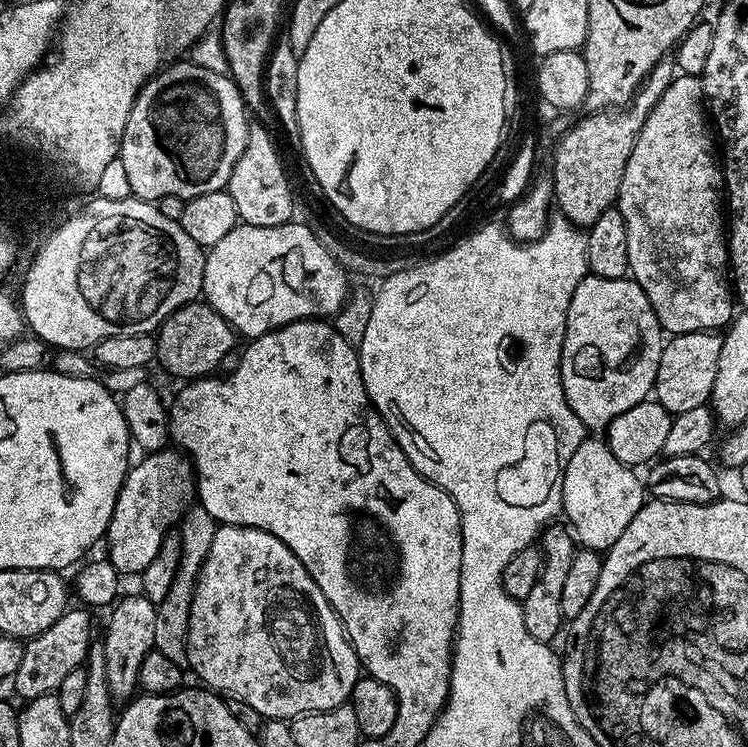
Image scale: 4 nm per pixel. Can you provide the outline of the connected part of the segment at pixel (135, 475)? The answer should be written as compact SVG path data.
M179 450L149 452L140 459L144 460L137 464L135 461L128 469L106 533L106 559L125 577L135 577L154 562L154 554L158 554L169 531L168 524L175 525L194 500L192 462L185 453Z

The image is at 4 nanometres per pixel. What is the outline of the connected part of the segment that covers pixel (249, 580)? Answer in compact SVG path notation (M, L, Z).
M220 524L217 527L214 542L210 545L210 554L206 554L206 562L198 574L198 582L190 606L187 667L193 668L197 678L201 680L197 681L201 685L207 686L211 691L223 694L233 700L247 702L248 705L254 706L254 710L258 710L258 714L262 718L289 722L296 716L307 712L330 710L345 703L351 697L356 681L362 676L360 659L356 657L352 643L348 641L344 625L341 624L335 610L330 606L326 594L322 594L322 590L318 590L318 582L314 582L314 578L310 578L306 566L302 566L298 557L281 540L274 538L274 534L263 532L257 528L243 528L237 524Z

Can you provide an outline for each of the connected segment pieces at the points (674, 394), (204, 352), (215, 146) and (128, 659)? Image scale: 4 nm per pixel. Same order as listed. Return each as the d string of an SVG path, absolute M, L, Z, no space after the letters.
M691 332L681 336L673 335L662 350L662 362L658 362L654 398L667 412L677 413L694 410L694 406L708 404L712 399L714 378L718 374L718 354L722 351L723 335L716 332Z
M207 302L184 304L172 312L155 333L156 354L161 364L172 376L181 376L181 381L191 382L215 373L222 358L237 347L237 333Z
M172 62L161 68L140 89L120 139L118 158L126 170L131 195L137 200L159 202L167 195L177 195L186 201L198 194L225 191L250 127L245 102L231 76L223 71L215 72L204 64L176 63L180 62Z
M124 594L117 599L111 612L108 629L102 637L108 690L113 701L128 702L133 699L140 683L138 670L142 668L142 658L146 658L146 654L153 651L156 605L151 604L143 594L136 594L136 596Z

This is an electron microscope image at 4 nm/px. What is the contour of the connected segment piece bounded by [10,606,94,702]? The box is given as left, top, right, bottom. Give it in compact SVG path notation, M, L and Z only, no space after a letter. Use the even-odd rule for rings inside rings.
M80 606L74 608L65 610L58 618L58 622L54 622L54 626L50 626L45 632L39 632L24 644L22 662L16 675L10 680L10 684L16 687L17 694L21 696L21 701L27 702L39 696L55 693L60 687L62 678L66 678L70 670L81 667L87 661L88 651L94 643L93 613Z

